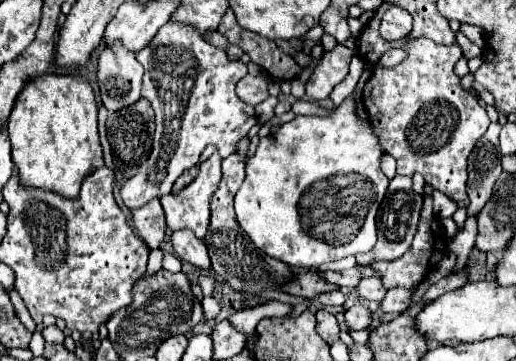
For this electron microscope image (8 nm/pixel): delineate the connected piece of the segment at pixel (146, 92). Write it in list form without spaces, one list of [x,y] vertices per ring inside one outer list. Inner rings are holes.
[[[165,23],[159,29],[159,33],[151,39],[151,43],[137,53],[137,61],[145,67],[141,95],[149,99],[153,105],[157,129],[155,129],[153,151],[149,159],[139,167],[137,175],[127,179],[121,187],[121,197],[131,211],[147,205],[155,197],[163,197],[171,193],[171,187],[177,181],[177,177],[185,169],[199,163],[199,155],[209,143],[215,145],[223,157],[229,157],[235,151],[237,141],[245,137],[249,129],[255,125],[255,109],[243,103],[235,93],[239,79],[247,75],[247,65],[241,59],[237,61],[227,59],[225,51],[209,45],[201,35],[189,31],[189,27],[181,27],[177,23]]]

